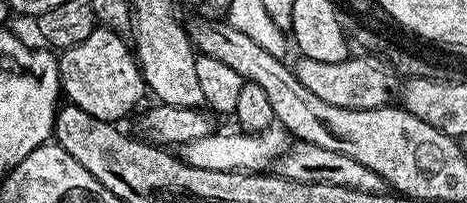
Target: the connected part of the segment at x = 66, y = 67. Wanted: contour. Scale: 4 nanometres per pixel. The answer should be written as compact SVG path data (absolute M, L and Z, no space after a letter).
M98 27L83 39L83 43L75 43L75 47L64 50L60 54L57 66L61 72L61 92L67 98L68 104L78 105L87 115L95 115L95 119L120 122L120 117L125 117L144 97L147 97L145 80L130 42L114 29Z

